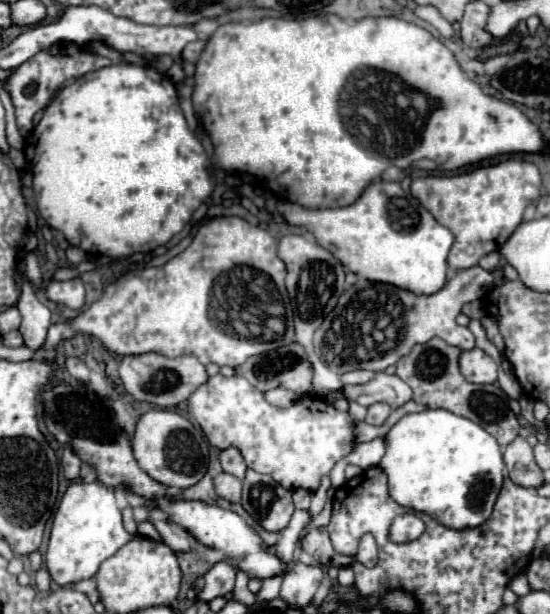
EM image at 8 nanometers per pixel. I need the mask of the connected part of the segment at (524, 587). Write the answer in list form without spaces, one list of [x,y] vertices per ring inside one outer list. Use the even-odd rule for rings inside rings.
[[[518,576],[510,582],[510,590],[516,594],[516,596],[526,596],[530,592],[530,586],[526,582],[526,576]]]

